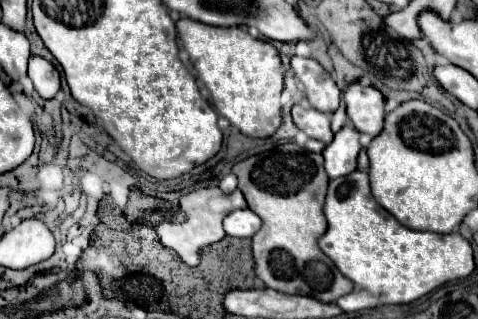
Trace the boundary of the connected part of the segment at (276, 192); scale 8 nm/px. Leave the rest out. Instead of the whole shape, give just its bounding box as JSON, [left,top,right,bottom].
[233,142,353,302]

